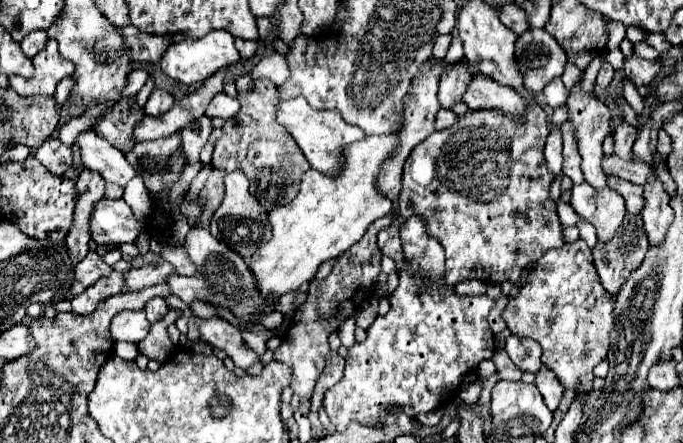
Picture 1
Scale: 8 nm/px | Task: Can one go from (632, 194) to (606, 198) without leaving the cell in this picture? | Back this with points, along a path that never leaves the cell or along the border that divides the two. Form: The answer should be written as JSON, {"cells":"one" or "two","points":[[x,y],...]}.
{"cells":"two","points":[[608,186],[612,187],[613,189],[616,189],[619,192],[619,195],[623,197],[623,199],[625,200],[626,210],[628,211],[628,214]]}

